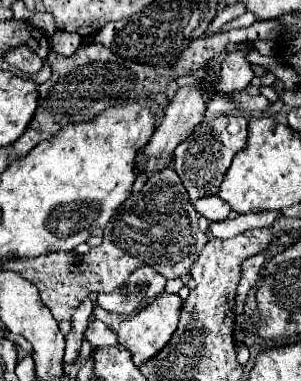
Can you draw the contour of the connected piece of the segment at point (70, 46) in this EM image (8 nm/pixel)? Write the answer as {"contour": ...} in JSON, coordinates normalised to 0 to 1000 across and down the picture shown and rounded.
{"contour":[[[189,81],[176,97],[169,97],[169,129],[196,144],[243,144],[256,134],[256,123],[269,118],[269,97],[249,92],[249,87],[223,87],[223,81]]]}

